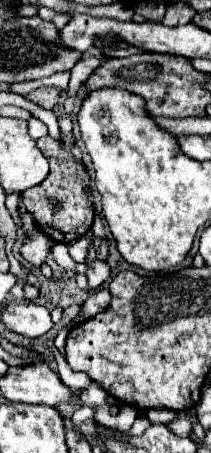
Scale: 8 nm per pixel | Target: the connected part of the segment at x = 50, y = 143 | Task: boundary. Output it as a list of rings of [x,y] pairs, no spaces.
[[[51,136],[39,138],[37,146],[43,152],[43,156],[49,160],[51,172],[47,174],[47,178],[41,184],[25,190],[21,194],[21,200],[23,200],[25,210],[35,214],[39,228],[49,238],[53,238],[55,242],[69,244],[69,242],[81,238],[85,232],[89,232],[89,228],[93,224],[93,216],[95,216],[93,204],[91,204],[91,198],[87,198],[83,192],[85,186],[89,186],[89,172],[77,160],[59,158],[57,150],[61,150],[61,144],[57,140],[53,140]]]

